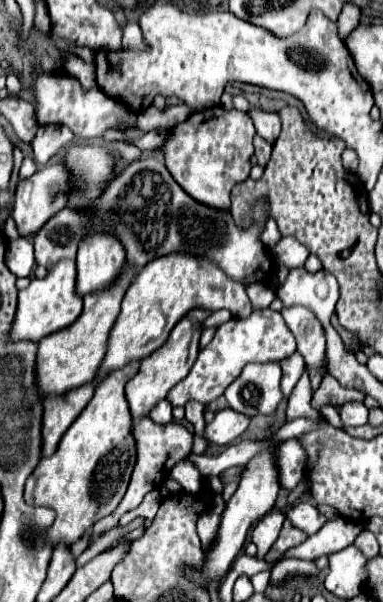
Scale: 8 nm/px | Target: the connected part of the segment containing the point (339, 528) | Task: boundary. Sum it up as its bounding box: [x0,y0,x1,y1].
[285,517,363,559]

